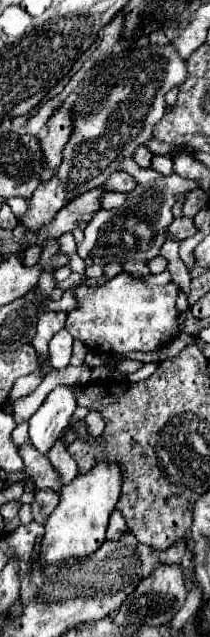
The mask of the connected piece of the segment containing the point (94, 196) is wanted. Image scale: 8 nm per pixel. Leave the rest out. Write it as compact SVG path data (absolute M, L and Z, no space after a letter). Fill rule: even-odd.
M95 188L77 196L77 200L65 204L65 208L61 208L61 212L57 212L57 216L53 218L53 224L41 228L41 236L49 236L49 240L59 238L61 234L77 228L81 222L89 222L91 216L99 210L99 200L103 194L105 190Z

